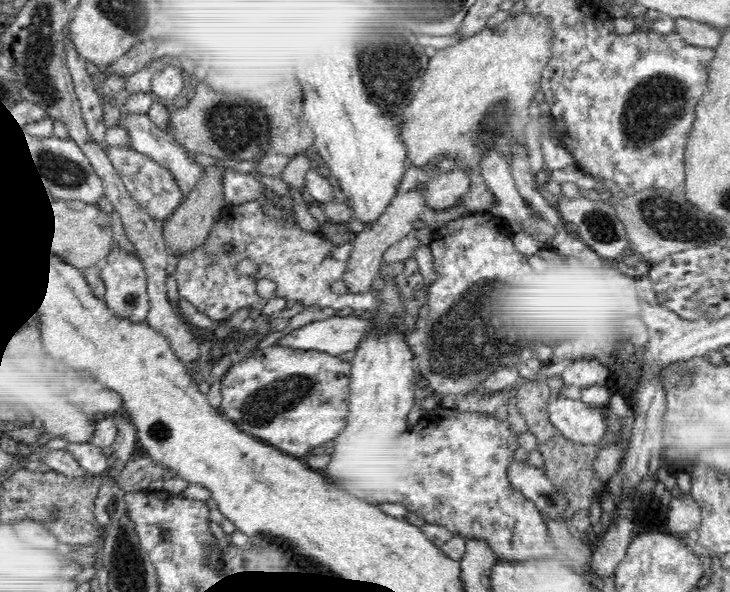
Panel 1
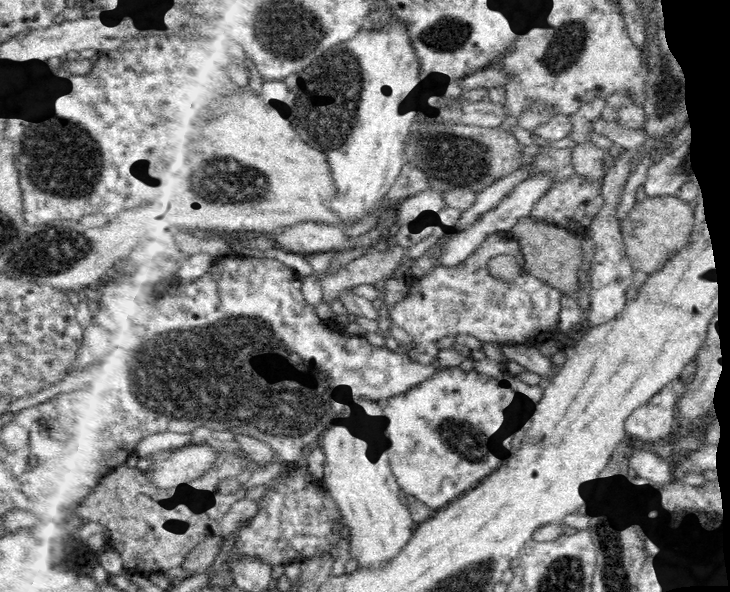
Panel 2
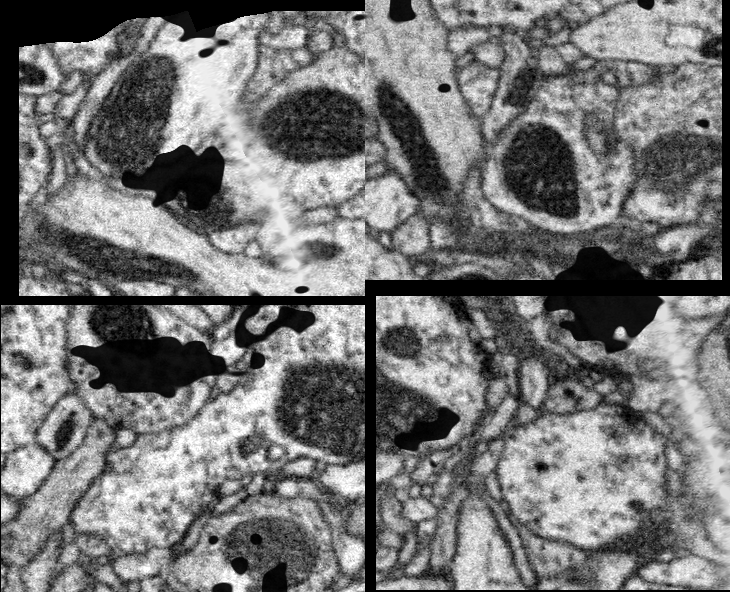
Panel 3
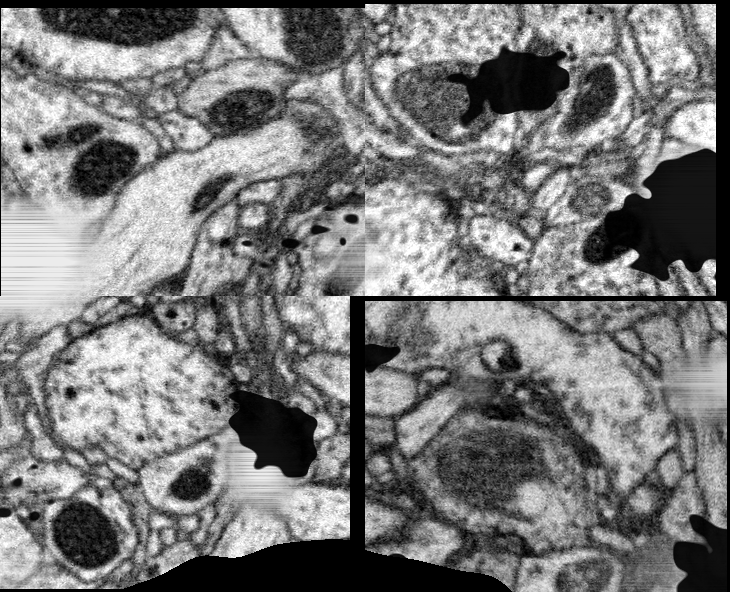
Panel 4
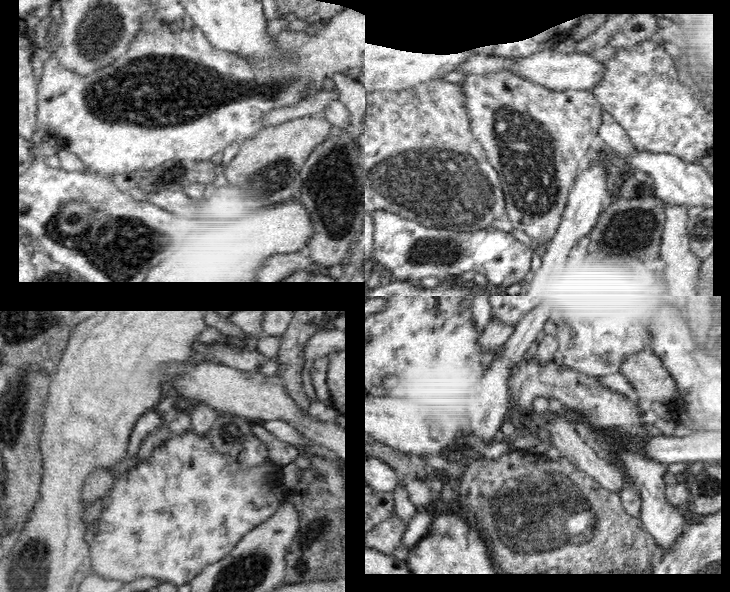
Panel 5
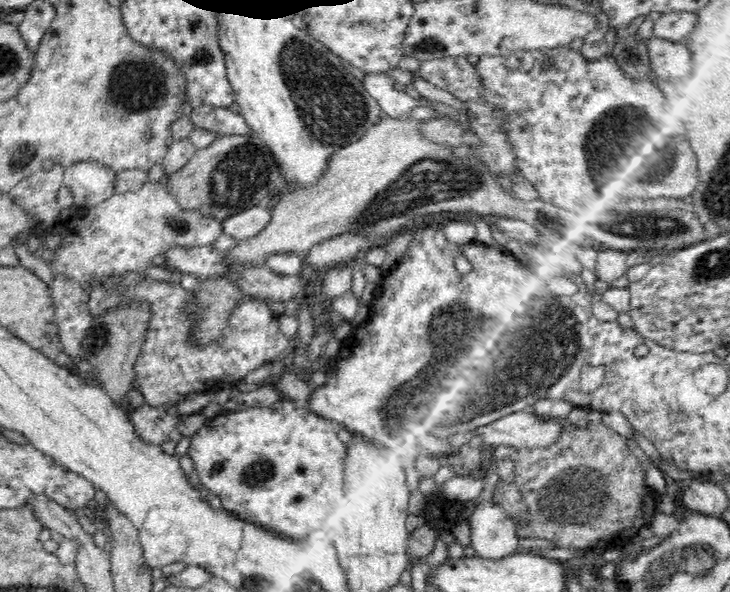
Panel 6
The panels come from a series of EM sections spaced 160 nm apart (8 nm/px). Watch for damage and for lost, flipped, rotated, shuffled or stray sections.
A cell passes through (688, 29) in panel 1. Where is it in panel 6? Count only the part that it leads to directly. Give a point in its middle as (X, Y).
(668, 59)

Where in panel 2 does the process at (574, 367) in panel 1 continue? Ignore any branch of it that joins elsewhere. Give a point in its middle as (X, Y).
(169, 441)

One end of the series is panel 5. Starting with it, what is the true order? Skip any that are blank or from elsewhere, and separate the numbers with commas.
5, 4, 3, 6, 2, 1

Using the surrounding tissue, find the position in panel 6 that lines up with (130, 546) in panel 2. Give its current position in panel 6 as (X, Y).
(616, 504)

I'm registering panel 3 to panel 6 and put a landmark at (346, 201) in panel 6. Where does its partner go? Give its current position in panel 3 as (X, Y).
(116, 240)

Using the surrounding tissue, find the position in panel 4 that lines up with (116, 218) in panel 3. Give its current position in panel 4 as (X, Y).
(323, 124)

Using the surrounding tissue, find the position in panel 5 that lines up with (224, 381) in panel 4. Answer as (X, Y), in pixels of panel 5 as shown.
(279, 471)

